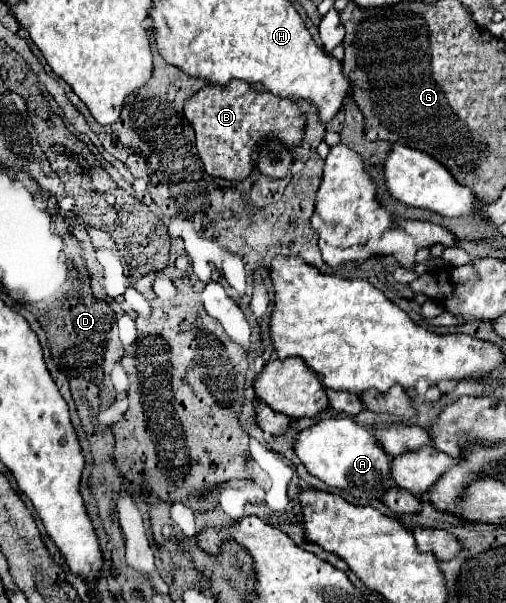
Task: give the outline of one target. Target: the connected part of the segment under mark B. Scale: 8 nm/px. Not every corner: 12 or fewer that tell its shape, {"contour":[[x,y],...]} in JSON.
{"contour":[[245,80],[185,100],[209,176],[243,180],[263,138],[299,146],[295,100]]}

